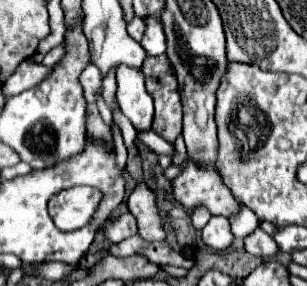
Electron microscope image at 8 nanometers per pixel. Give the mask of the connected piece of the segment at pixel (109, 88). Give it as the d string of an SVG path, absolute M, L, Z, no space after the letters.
M111 68L107 74L105 74L105 78L103 78L103 98L105 98L105 104L111 108L111 104L113 104L113 94L115 94L115 90L117 90L117 84L115 84L115 70L117 68Z

